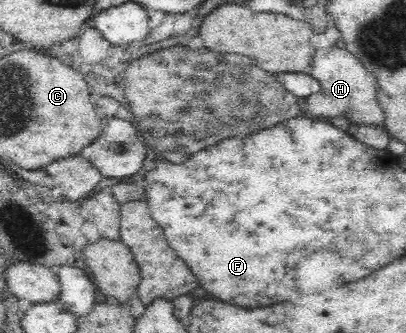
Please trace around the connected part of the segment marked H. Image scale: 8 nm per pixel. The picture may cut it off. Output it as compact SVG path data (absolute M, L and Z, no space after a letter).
M336 45L317 48L307 73L320 83L320 92L308 96L306 114L313 119L320 116L341 117L350 125L385 128L385 114L380 108L377 92L379 80L348 50Z

